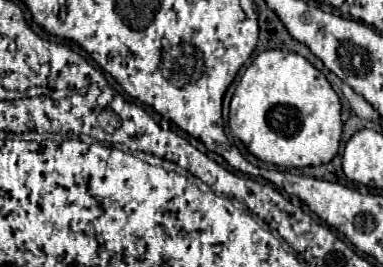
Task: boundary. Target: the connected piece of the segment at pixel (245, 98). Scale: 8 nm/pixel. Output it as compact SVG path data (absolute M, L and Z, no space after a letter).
M265 50L237 82L229 130L259 160L283 168L303 168L331 162L341 144L341 100L329 80L297 52Z

